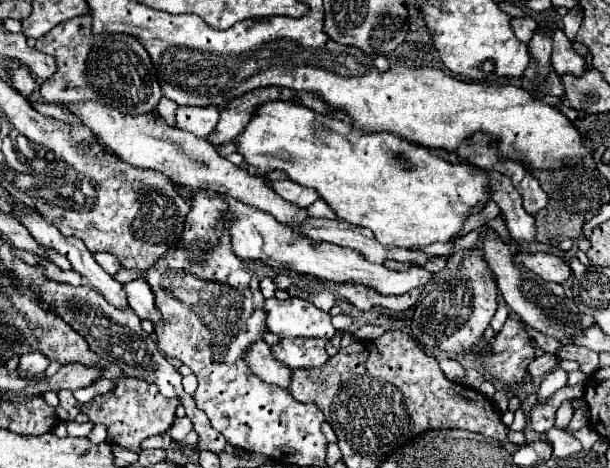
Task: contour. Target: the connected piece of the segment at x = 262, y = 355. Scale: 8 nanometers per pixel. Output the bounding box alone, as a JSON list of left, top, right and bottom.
[246,341,292,389]

